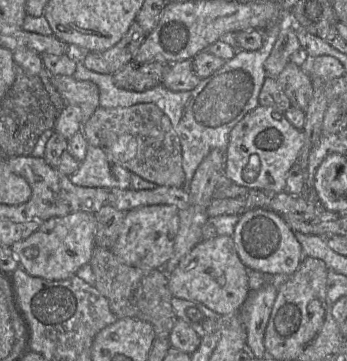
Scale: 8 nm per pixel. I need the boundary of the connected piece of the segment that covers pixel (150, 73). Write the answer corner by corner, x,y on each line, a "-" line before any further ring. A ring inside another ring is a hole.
131,61
113,74
113,79
119,88
128,91
144,92
162,84
169,65
171,64
159,61
148,63

